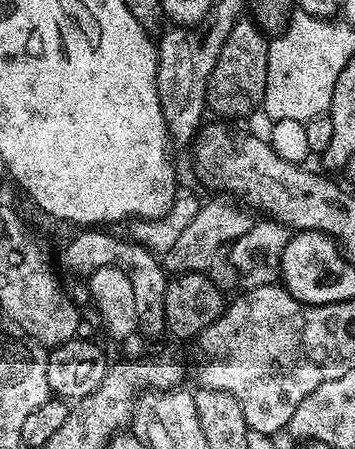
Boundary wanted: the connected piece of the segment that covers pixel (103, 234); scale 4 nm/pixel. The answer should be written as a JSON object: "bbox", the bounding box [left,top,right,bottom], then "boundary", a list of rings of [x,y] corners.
{"bbox":[61,227,169,333],"boundary":[[[101,227],[82,228],[73,236],[61,253],[64,267],[81,277],[87,277],[95,268],[115,266],[126,274],[135,294],[135,311],[138,328],[144,333],[157,333],[164,330],[165,314],[163,297],[169,277],[158,256],[144,243],[137,240],[117,237]]]}

